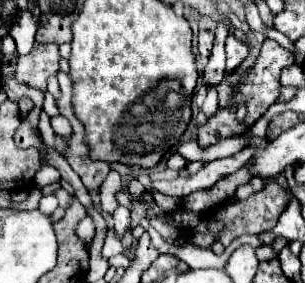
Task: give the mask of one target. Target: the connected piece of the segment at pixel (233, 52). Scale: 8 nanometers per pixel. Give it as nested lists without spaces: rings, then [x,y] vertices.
[[[229,36],[227,38],[227,42],[225,42],[225,52],[227,52],[227,74],[231,74],[245,58],[247,58],[247,54],[249,54],[249,50],[247,50],[247,46],[241,42],[241,40],[237,40],[235,36]]]

